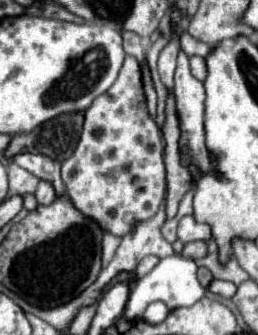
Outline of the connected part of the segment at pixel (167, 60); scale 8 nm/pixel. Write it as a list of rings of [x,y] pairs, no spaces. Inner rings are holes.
[[[173,37],[169,41],[169,45],[159,55],[159,77],[161,77],[161,83],[165,85],[167,91],[173,89],[173,73],[175,73],[177,51],[179,51],[179,37]]]

